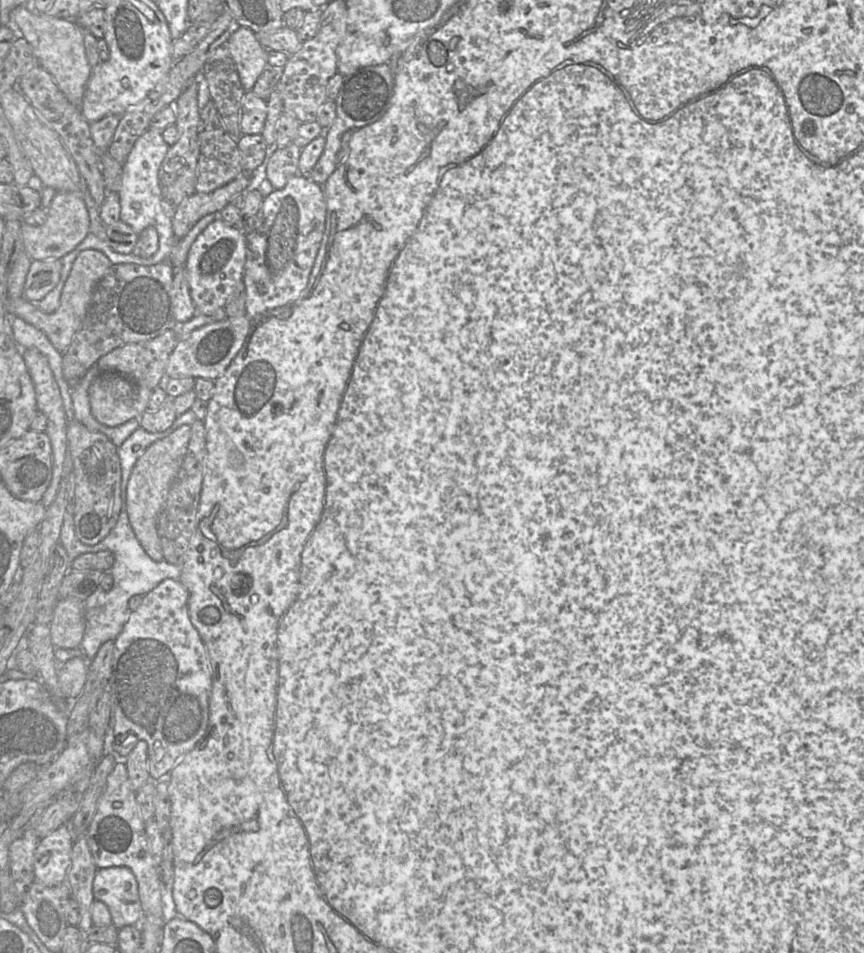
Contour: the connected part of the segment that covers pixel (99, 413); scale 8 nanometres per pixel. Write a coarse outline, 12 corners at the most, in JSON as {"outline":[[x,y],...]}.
{"outline":[[101,373],[88,389],[91,413],[119,426],[148,409],[152,391]]}

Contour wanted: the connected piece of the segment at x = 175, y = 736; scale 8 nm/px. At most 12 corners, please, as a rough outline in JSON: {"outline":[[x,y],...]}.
{"outline":[[166,579],[114,640],[111,746],[152,780],[203,739],[212,669]]}

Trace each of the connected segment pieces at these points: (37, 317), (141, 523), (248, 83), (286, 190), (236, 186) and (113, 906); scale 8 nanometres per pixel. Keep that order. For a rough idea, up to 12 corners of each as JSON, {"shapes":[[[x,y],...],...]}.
{"shapes":[[[86,249],[75,259],[54,313],[24,296],[8,313],[41,330],[63,353],[111,266]],[[191,425],[151,444],[128,480],[128,519],[164,560],[158,520],[186,455]],[[249,28],[229,37],[243,88],[268,67],[267,49]],[[293,175],[246,223],[246,316],[295,302],[326,228]],[[245,172],[212,192],[196,191],[176,207],[181,239],[204,216],[220,213],[246,193]],[[128,867],[97,869],[94,900],[117,929],[140,922],[138,883]]]}

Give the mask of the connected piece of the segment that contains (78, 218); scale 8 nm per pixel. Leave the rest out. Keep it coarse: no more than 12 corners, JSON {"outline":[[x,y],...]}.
{"outline":[[59,191],[43,225],[22,224],[32,260],[61,259],[90,232],[79,192]]}

